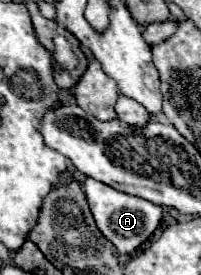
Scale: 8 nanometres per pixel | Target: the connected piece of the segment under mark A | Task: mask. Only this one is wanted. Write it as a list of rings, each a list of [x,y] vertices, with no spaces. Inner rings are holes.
[[[87,178],[83,184],[83,190],[87,194],[87,202],[91,208],[91,214],[97,222],[97,228],[101,230],[101,234],[113,242],[113,246],[117,248],[119,254],[131,254],[133,250],[137,250],[159,226],[163,210],[161,206],[149,202],[149,200],[141,200],[137,196],[129,196],[123,194],[103,182],[97,182],[93,178]]]

